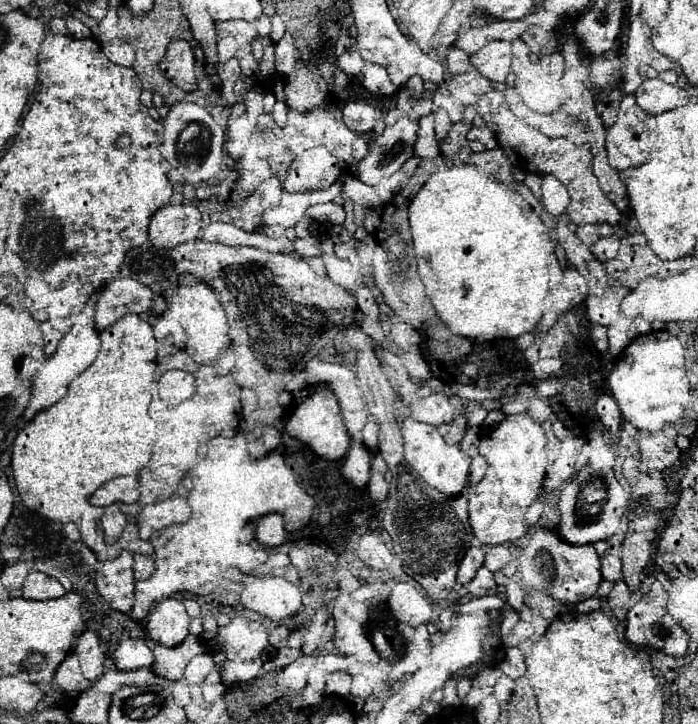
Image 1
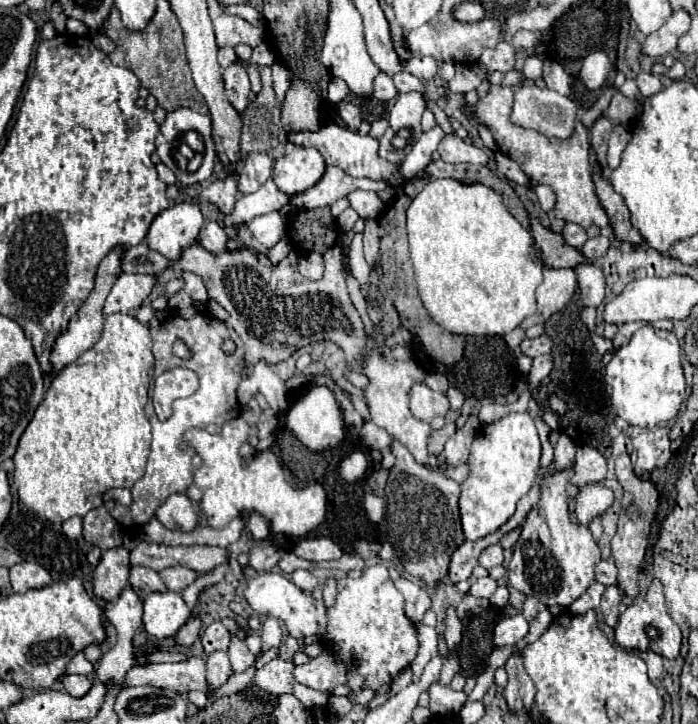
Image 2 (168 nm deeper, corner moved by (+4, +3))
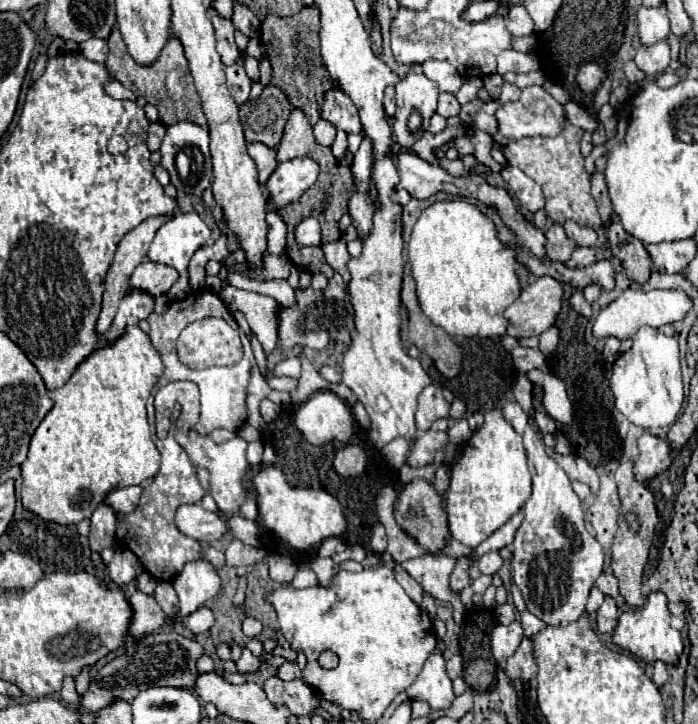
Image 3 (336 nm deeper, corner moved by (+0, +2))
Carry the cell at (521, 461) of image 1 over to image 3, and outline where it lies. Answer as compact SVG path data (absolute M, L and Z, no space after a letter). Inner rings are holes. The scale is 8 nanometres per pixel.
M499 409L487 411L485 423L473 433L469 443L461 449L457 461L451 463L451 487L447 493L447 507L445 507L449 533L459 543L477 547L493 531L505 525L529 497L531 497L531 473L527 471L527 455L523 451L523 441L519 439L519 433L503 419Z

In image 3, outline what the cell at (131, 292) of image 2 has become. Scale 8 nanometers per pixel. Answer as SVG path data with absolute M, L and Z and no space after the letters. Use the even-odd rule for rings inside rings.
M143 261L133 271L129 289L143 289L151 293L153 297L159 297L159 295L165 295L177 279L179 279L179 273L175 271L175 267L153 263L153 261Z

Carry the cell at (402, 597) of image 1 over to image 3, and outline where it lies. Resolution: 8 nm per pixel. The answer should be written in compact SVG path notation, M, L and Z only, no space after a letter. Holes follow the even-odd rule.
M395 569L395 579L397 579L397 583L405 589L405 593L417 603L417 605L421 605L421 597L423 597L423 589L421 589L421 585L407 573L407 571L403 571L403 569Z

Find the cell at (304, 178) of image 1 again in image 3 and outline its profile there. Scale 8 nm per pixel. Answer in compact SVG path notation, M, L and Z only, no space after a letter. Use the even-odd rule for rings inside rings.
M297 157L287 163L279 163L271 173L265 189L275 207L285 207L297 201L317 179L319 165L309 157Z

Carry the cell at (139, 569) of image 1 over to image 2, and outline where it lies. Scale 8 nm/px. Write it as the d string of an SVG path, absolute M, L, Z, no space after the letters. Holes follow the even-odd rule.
M131 566L129 572L129 584L133 588L143 588L143 590L151 590L151 592L165 592L165 584L161 582L159 574L147 566Z

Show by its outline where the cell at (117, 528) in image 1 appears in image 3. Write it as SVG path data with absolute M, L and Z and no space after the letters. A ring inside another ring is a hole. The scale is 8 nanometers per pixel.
M101 503L91 517L91 533L89 533L91 549L99 553L101 549L111 547L115 543L115 527L117 527L115 511Z

